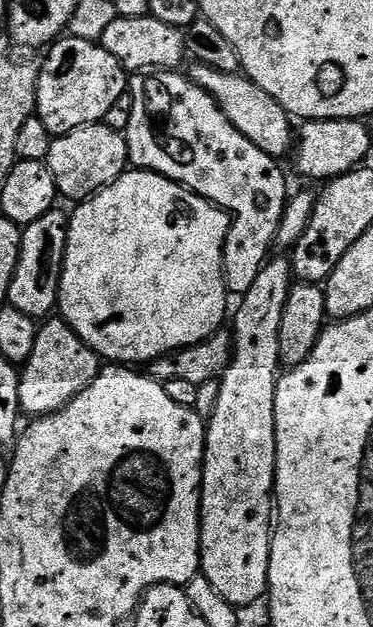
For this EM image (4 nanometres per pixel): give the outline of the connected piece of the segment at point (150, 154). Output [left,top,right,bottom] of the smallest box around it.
[126,70,290,295]

